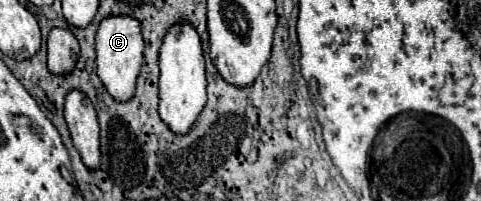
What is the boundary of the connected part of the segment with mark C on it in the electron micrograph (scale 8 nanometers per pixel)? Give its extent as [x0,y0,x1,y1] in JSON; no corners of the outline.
[96,16,144,102]

